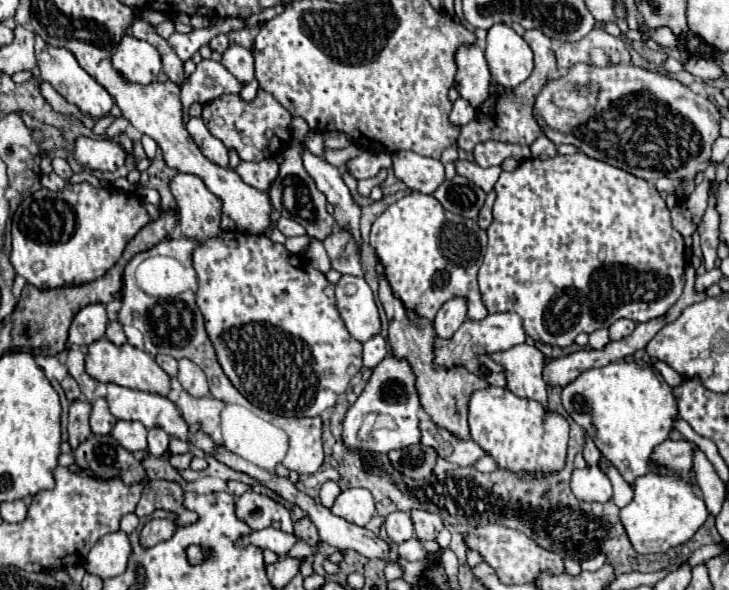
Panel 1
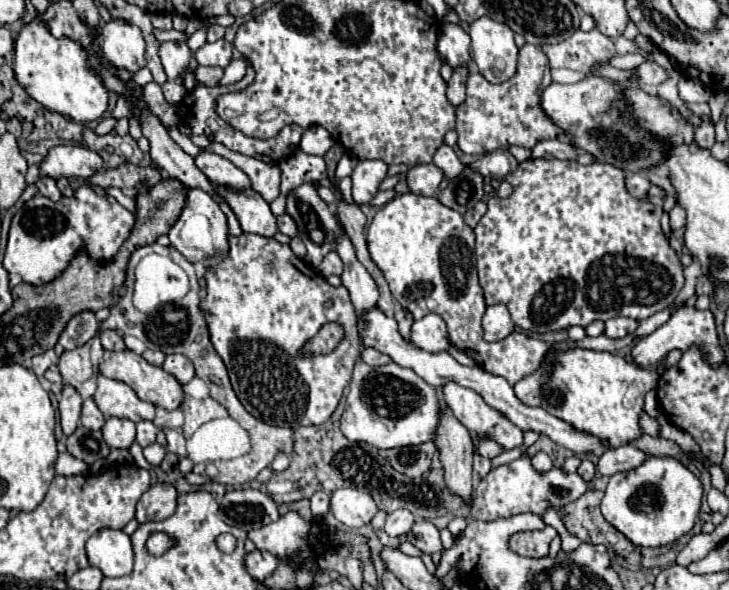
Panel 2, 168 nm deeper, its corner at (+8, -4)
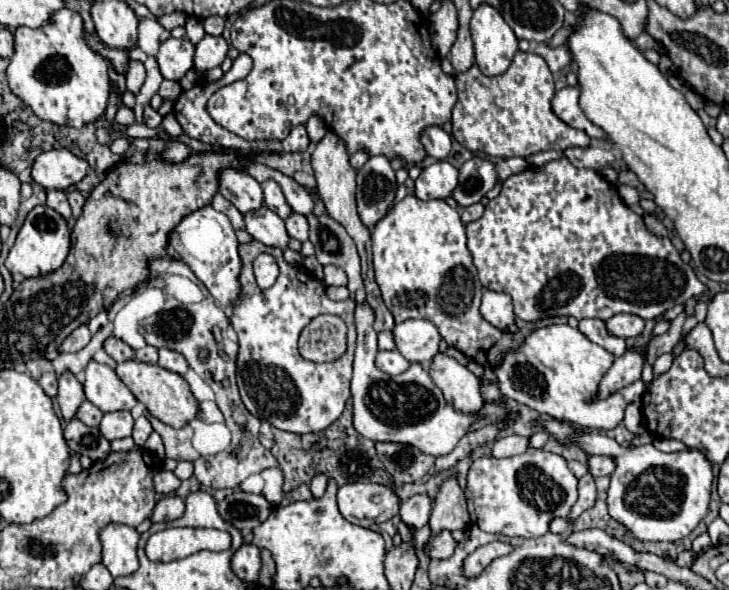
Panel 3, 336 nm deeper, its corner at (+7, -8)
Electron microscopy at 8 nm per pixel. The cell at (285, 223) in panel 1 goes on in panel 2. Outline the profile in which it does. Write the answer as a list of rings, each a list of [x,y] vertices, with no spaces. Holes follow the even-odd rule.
[[[284,213],[284,215],[278,217],[278,231],[284,233],[284,235],[288,235],[288,237],[296,237],[298,235],[296,223],[294,223],[294,219],[288,213]]]

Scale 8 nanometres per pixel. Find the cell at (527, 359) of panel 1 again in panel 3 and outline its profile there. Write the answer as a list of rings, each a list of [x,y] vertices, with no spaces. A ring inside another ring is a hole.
[[[407,195],[377,221],[371,243],[375,279],[395,323],[429,319],[451,347],[463,351],[483,367],[497,367],[507,353],[521,349],[525,341],[523,331],[509,333],[495,329],[479,313],[483,289],[467,249],[465,225],[457,209],[449,207],[445,201],[421,201],[415,195]]]

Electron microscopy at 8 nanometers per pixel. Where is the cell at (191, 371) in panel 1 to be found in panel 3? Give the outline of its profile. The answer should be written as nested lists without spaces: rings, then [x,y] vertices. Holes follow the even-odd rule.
[[[159,349],[159,367],[173,371],[173,373],[179,373],[181,377],[185,377],[185,373],[189,371],[187,359],[181,353],[171,351],[171,349]]]

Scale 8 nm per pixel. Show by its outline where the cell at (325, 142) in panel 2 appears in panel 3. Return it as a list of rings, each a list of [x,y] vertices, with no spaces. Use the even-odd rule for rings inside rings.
[[[311,117],[305,127],[307,127],[309,139],[311,139],[313,143],[319,143],[319,141],[325,137],[325,133],[327,133],[327,127],[325,127],[325,123],[323,123],[319,117]]]

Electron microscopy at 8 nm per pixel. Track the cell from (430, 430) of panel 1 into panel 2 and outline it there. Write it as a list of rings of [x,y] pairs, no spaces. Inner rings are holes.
[[[486,439],[486,441],[482,441],[480,445],[478,445],[478,449],[476,449],[476,453],[480,453],[482,457],[488,457],[488,459],[494,459],[496,455],[500,455],[504,451],[504,447],[502,445],[498,445],[496,441],[492,441],[492,439]]]

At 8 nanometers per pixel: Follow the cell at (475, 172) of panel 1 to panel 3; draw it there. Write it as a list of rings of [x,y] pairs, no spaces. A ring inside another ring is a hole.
[[[429,127],[421,135],[421,143],[425,145],[427,155],[435,157],[437,161],[443,161],[451,151],[451,137],[441,127]]]

